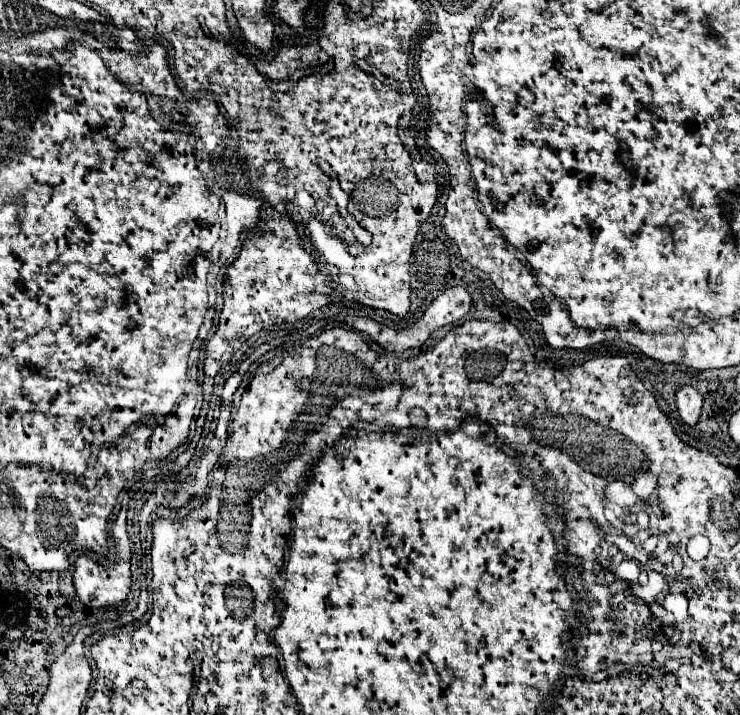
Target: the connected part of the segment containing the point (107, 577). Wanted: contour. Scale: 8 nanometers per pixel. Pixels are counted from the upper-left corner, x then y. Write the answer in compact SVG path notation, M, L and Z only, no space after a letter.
M81 555L75 561L73 583L77 597L87 607L119 607L131 587L129 561L117 559L113 569L107 569L93 559Z

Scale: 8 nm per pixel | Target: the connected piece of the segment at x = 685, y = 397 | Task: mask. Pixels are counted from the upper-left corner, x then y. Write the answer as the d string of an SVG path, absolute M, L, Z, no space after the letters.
M683 385L677 393L677 411L679 417L683 421L685 427L693 427L697 425L697 419L701 415L701 405L703 405L703 397L699 395L699 391L691 385Z

